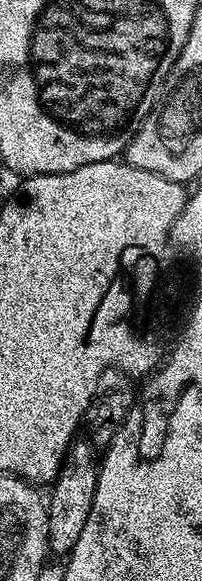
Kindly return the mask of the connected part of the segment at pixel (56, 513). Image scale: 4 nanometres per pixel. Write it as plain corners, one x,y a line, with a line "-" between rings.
74,438
73,444
67,449
63,465
57,478
53,480
47,491
47,529
49,530
49,551
52,554
68,557
75,549
75,541
83,533
83,525
87,525
87,517
91,517
91,505
95,501
99,455
88,438

